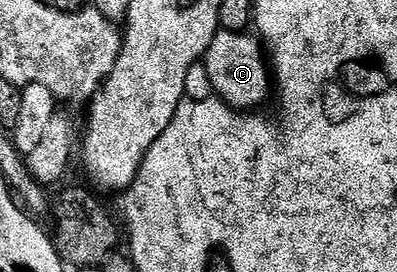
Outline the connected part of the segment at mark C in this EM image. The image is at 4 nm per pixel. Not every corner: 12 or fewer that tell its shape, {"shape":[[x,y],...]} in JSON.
{"shape":[[243,33],[215,34],[205,81],[232,109],[271,93],[263,49]]}

